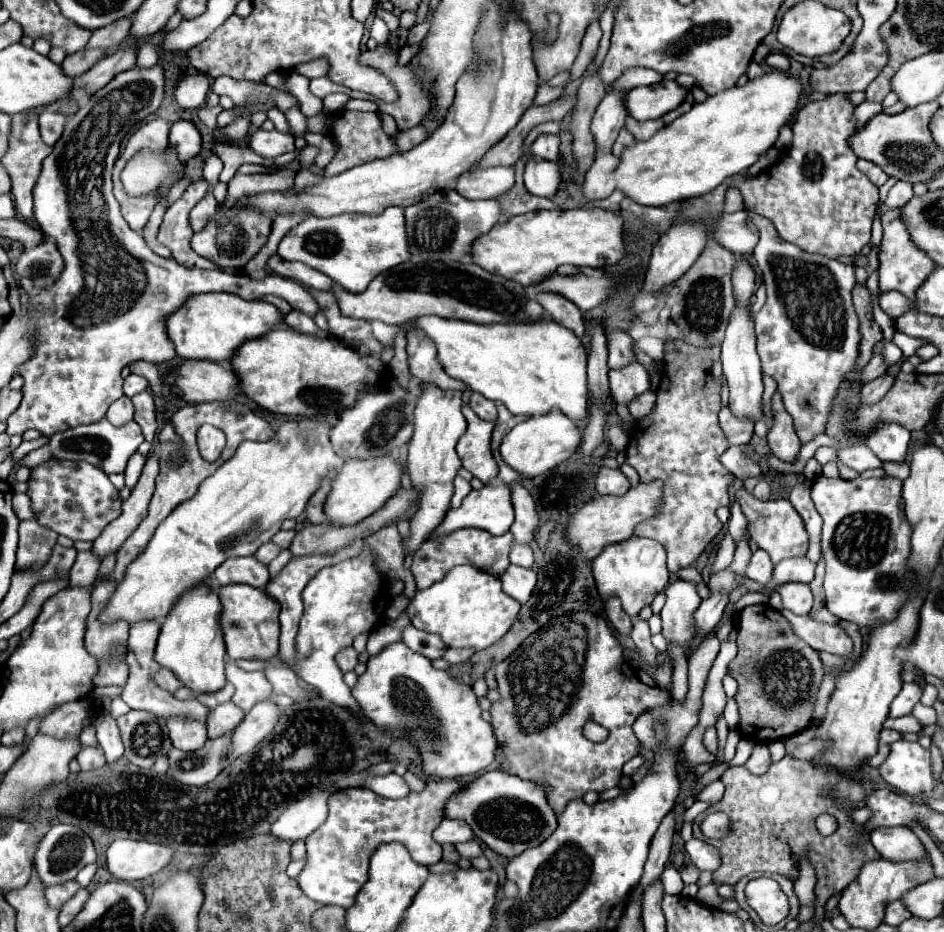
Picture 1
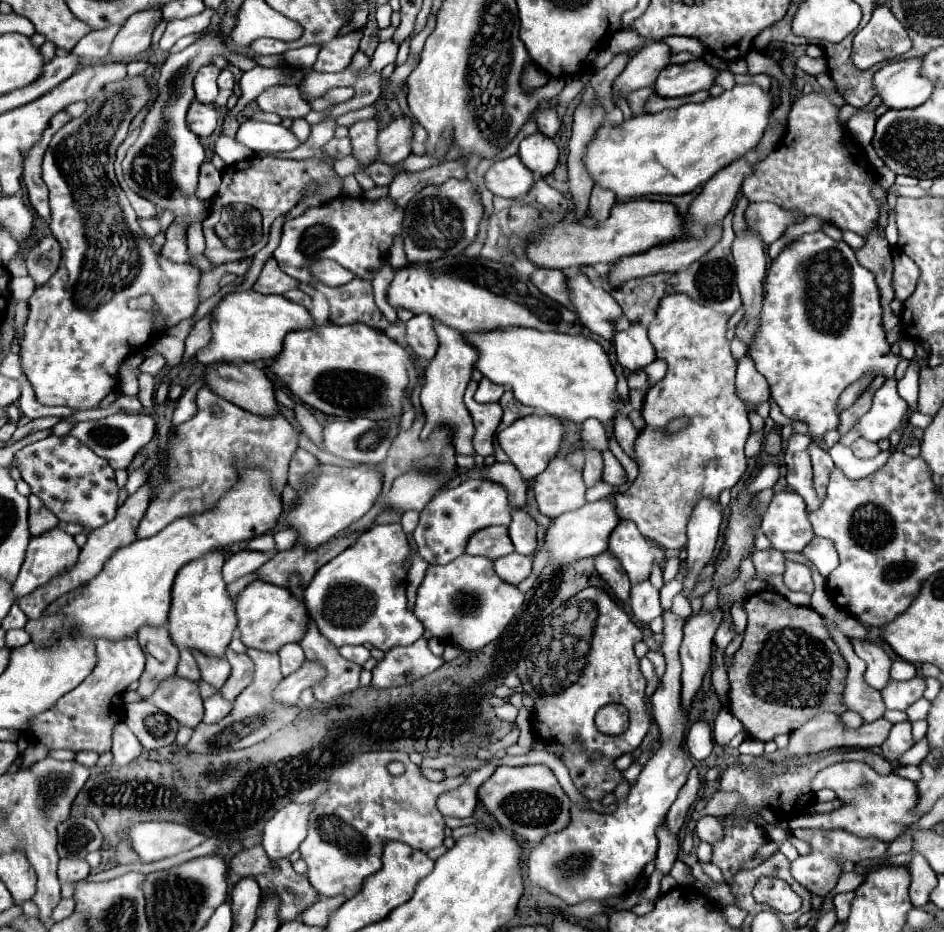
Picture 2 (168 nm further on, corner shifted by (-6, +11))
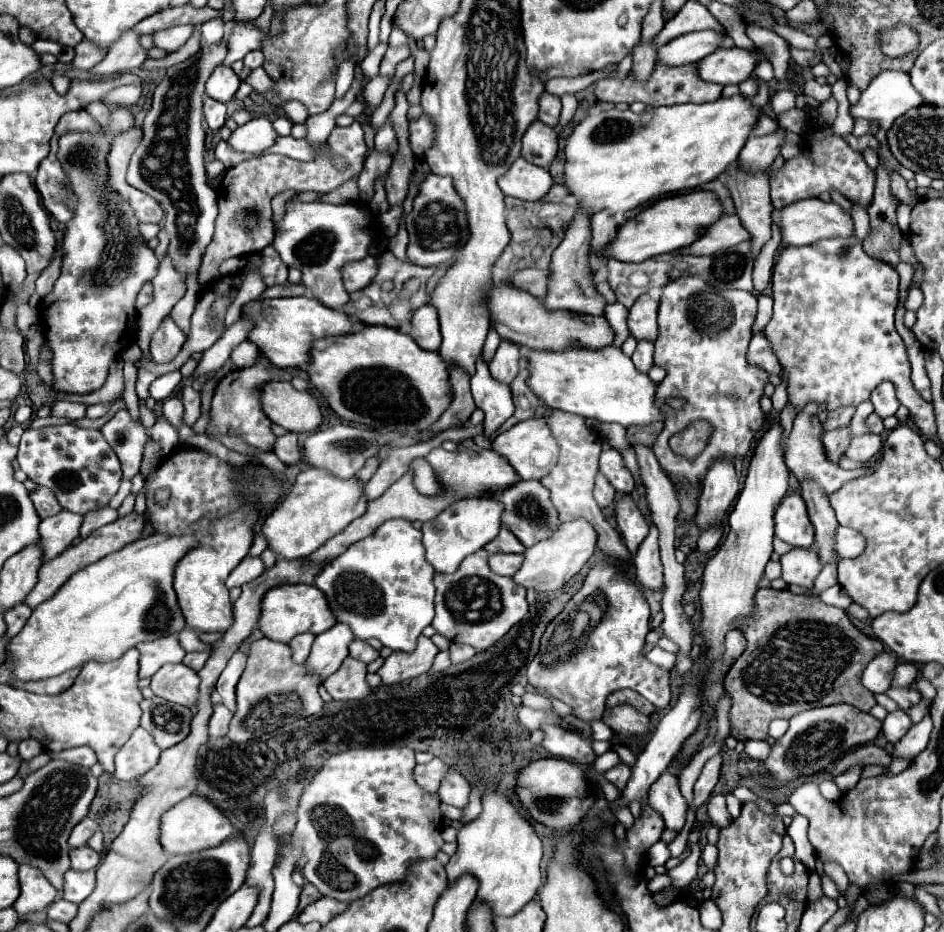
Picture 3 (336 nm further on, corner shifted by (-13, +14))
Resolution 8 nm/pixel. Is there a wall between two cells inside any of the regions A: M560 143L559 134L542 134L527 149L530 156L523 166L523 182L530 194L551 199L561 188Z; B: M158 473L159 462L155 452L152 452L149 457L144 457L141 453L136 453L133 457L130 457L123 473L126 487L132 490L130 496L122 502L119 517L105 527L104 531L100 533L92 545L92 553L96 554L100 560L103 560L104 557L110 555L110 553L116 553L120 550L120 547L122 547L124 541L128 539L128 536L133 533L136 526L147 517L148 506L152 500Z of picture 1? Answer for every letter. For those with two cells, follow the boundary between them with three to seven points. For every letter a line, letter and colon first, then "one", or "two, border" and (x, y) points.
A: two, border (530, 155), (544, 158), (557, 161)
B: two, border (147, 457), (139, 474), (132, 490)

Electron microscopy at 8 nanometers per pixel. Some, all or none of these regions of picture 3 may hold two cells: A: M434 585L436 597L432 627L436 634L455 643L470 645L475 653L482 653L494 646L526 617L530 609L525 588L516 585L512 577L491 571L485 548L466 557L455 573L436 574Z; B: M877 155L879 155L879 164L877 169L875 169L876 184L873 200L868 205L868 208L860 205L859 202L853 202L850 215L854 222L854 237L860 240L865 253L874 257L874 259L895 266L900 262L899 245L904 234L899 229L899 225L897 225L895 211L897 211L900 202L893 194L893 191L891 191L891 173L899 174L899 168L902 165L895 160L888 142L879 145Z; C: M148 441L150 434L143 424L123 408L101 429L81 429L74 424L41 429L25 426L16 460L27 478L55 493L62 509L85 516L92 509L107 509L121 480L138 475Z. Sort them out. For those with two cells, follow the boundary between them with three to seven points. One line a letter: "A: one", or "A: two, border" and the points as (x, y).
A: one
B: two, border (868, 208), (869, 234), (861, 242)
C: two, border (100, 429), (102, 437), (116, 454), (122, 478)

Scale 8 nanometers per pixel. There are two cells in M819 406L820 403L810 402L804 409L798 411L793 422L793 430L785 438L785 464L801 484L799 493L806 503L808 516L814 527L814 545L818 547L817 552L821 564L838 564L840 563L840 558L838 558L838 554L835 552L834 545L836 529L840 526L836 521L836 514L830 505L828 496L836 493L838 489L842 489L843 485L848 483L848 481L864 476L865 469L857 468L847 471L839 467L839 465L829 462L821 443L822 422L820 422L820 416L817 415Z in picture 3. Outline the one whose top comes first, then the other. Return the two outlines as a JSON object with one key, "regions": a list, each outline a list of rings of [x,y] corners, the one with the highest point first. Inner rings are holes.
{"regions":[[[[810,402],[804,409],[798,411],[797,416],[793,422],[792,431],[789,436],[785,438],[786,454],[785,464],[789,471],[795,475],[797,481],[802,482],[809,480],[815,482],[819,488],[823,489],[825,495],[831,496],[836,493],[838,489],[842,489],[845,483],[852,479],[858,479],[859,476],[864,476],[865,469],[846,470],[834,465],[827,459],[827,454],[823,450],[821,443],[822,438],[822,422],[820,416],[817,415],[820,403]]],[[[812,481],[800,482],[800,494],[806,503],[808,516],[814,527],[814,545],[818,547],[818,557],[821,564],[840,563],[835,552],[836,529],[839,523],[830,505],[828,495]]]]}

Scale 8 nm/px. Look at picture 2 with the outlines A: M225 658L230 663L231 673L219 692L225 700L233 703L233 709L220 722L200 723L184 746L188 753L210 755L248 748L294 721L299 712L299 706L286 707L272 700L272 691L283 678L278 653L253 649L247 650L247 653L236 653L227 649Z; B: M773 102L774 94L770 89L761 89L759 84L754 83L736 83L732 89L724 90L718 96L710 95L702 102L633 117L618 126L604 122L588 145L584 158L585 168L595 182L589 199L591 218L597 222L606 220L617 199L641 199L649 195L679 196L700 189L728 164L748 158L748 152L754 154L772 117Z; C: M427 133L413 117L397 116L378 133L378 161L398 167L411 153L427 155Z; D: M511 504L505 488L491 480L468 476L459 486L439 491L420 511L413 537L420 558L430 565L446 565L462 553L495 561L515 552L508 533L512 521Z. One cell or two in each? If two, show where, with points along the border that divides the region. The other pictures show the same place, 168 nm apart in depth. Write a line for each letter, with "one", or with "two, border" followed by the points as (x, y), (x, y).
A: two, border (247, 653), (254, 666), (254, 671), (251, 681), (233, 700), (233, 703)
B: two, border (595, 185), (607, 187), (617, 198)
C: two, border (414, 120), (411, 132), (412, 152)
D: two, border (507, 527), (495, 524), (476, 530), (467, 540), (464, 547), (465, 552)

